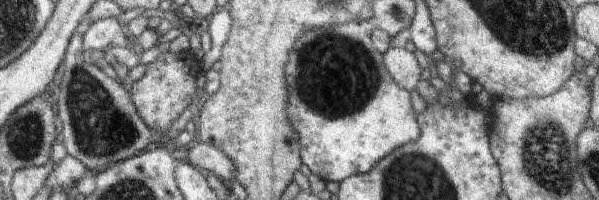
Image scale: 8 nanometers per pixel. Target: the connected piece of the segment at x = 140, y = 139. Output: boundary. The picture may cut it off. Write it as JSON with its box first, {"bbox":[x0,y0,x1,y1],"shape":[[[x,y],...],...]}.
{"bbox":[56,33,155,173],"shape":[[[75,33],[67,51],[66,60],[64,60],[64,69],[58,75],[60,93],[58,93],[56,107],[61,121],[61,142],[66,148],[67,155],[71,155],[84,163],[88,171],[97,173],[100,172],[100,167],[105,167],[106,169],[113,163],[127,160],[135,156],[136,153],[144,151],[146,145],[152,141],[155,135],[150,134],[150,128],[138,115],[135,103],[127,90],[127,84],[107,76],[101,70],[99,63],[89,64],[84,62],[81,52],[82,35]]]}

